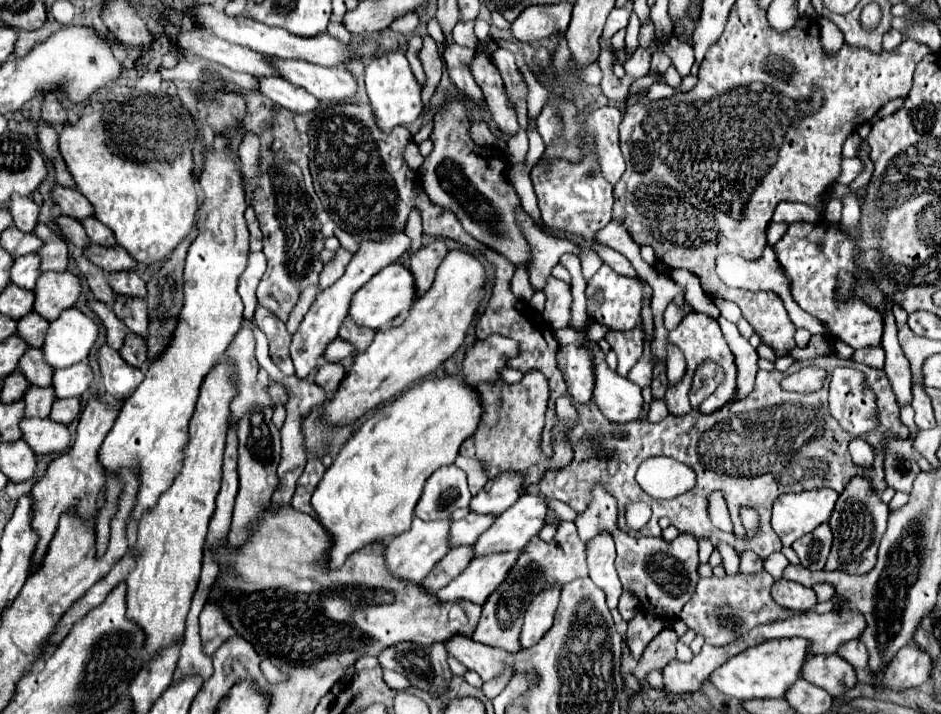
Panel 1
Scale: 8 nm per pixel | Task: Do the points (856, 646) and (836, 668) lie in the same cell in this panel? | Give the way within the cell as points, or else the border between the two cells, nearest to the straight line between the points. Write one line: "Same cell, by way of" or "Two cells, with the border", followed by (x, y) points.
Two cells, with the border (837, 653), (837, 655), (839, 655), (840, 658), (843, 658), (845, 661), (847, 661), (848, 664), (851, 664), (855, 669)

